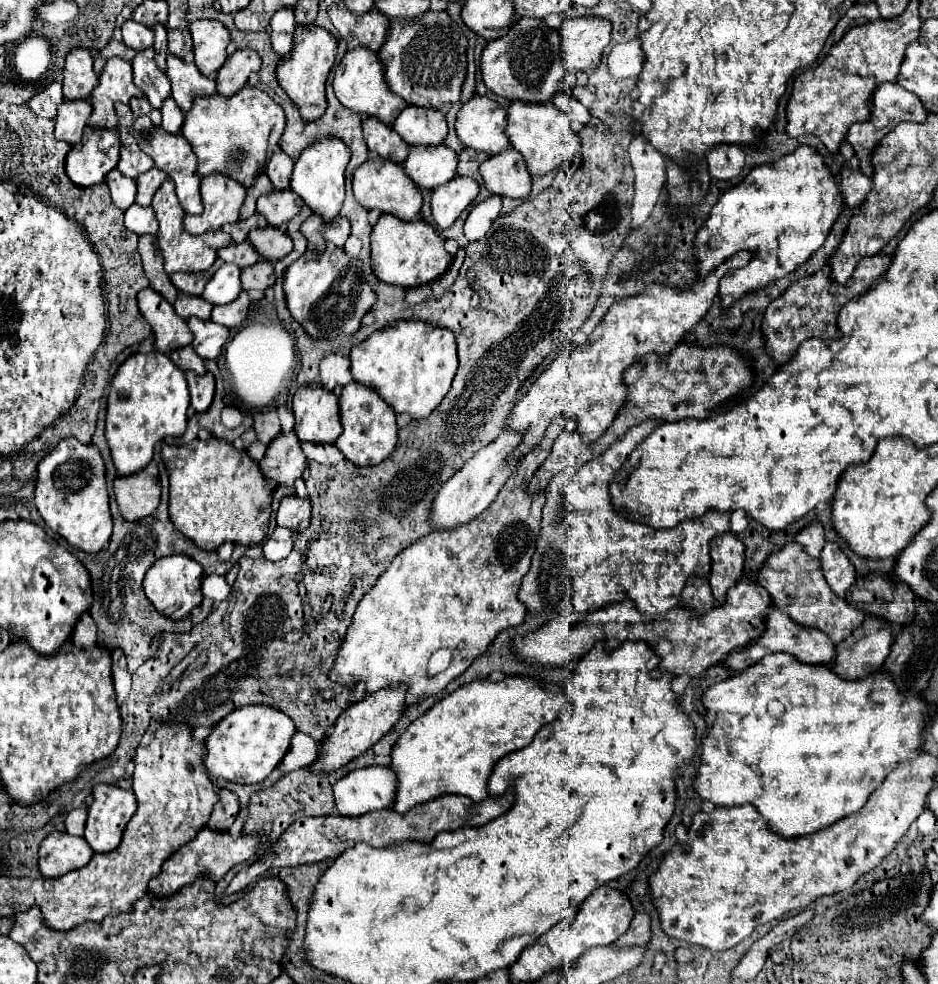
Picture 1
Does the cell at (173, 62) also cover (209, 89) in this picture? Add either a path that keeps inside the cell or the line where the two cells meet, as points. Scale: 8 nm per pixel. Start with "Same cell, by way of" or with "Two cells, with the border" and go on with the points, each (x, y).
Same cell, by way of (190, 78)

